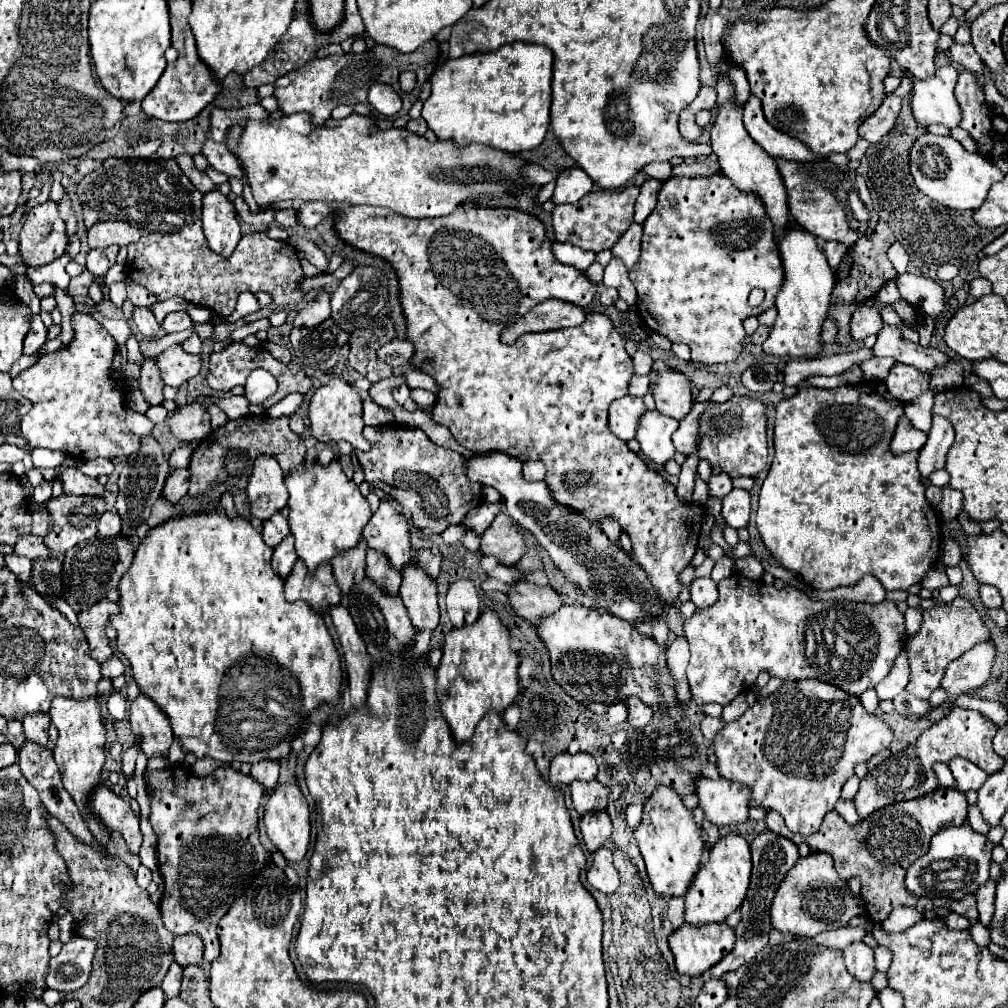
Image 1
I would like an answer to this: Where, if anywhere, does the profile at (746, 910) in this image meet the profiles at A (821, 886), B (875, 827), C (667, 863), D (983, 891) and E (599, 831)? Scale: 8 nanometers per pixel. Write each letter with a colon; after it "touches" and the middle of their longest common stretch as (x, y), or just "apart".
A: touches (776, 892)
B: touches (782, 835)
C: apart
D: apart
E: apart

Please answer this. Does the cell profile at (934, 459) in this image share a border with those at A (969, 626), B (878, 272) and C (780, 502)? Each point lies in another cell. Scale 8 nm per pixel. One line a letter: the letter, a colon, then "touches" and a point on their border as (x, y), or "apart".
A: apart
B: apart
C: touches (918, 470)

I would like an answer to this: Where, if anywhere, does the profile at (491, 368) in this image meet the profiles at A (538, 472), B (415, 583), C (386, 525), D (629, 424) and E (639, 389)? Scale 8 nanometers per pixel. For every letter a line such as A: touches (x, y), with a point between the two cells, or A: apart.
A: touches (542, 463)
B: apart
C: apart
D: touches (608, 422)
E: touches (629, 383)

